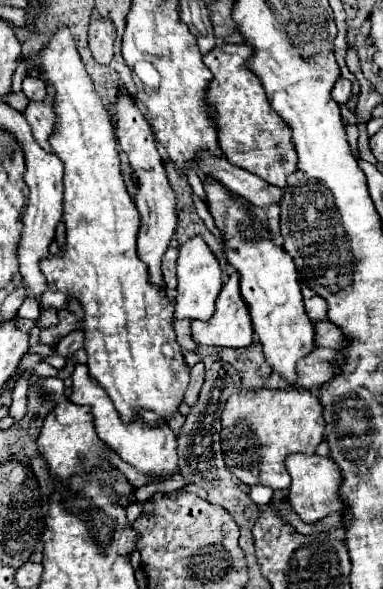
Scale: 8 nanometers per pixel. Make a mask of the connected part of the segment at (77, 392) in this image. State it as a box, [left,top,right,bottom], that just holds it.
[70,364,178,474]

